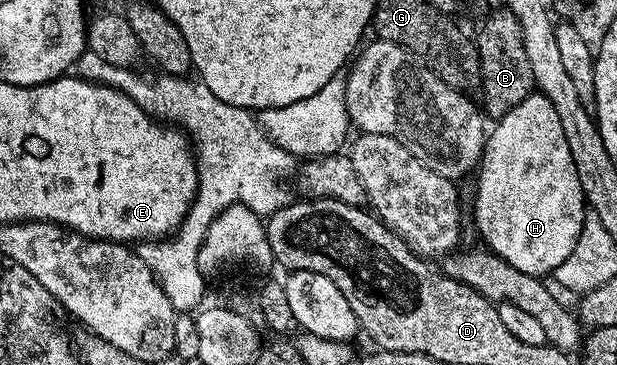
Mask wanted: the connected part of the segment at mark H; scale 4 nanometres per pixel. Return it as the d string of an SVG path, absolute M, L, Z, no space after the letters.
M528 95L519 101L519 105L515 105L515 109L511 109L511 113L492 124L476 175L477 197L473 205L473 219L485 242L482 244L507 261L507 265L519 269L519 273L552 276L554 269L571 257L575 241L579 241L587 204L583 185L579 185L579 173L575 173L575 161L571 161L571 149L567 149L563 124L555 113L555 105L551 105L545 95Z

